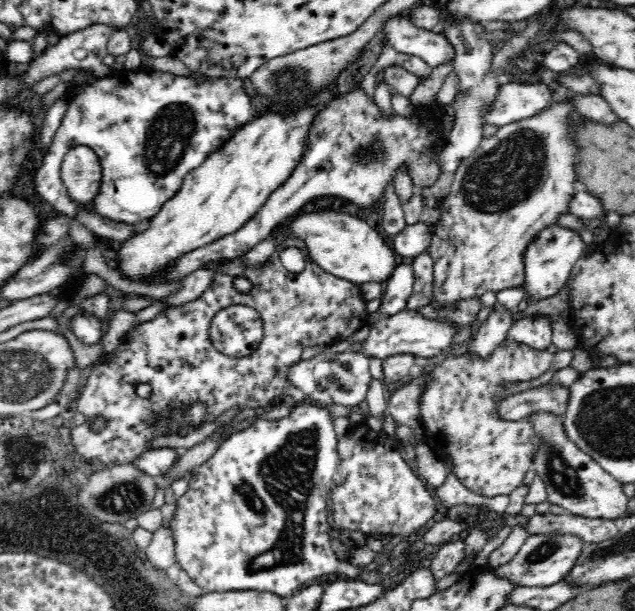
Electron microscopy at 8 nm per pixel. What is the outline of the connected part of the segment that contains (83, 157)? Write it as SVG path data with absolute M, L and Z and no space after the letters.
M75 146L66 153L61 168L64 186L77 206L90 204L102 182L98 155L90 147Z

